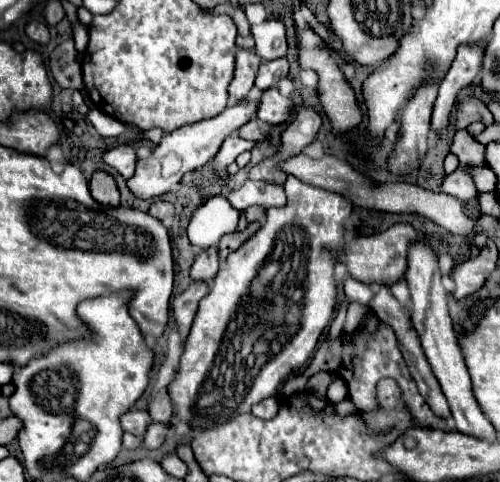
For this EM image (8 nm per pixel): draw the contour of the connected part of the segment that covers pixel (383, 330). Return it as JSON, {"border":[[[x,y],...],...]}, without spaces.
{"border":[[[379,323],[379,329],[375,333],[363,333],[359,329],[351,331],[351,333],[345,333],[341,331],[337,339],[329,341],[329,337],[325,337],[325,341],[319,345],[313,361],[309,363],[307,371],[299,373],[297,377],[289,377],[279,393],[281,397],[291,397],[299,391],[305,389],[305,383],[311,375],[319,373],[319,371],[327,371],[327,373],[333,373],[337,377],[341,377],[345,383],[347,383],[347,389],[349,389],[349,399],[355,401],[355,407],[359,411],[371,411],[371,409],[377,409],[377,399],[375,399],[375,387],[377,387],[377,381],[379,379],[385,379],[385,377],[391,377],[399,383],[401,391],[403,391],[403,401],[407,403],[413,419],[417,419],[419,423],[423,425],[431,425],[432,428],[442,429],[444,431],[450,431],[447,421],[445,419],[435,417],[433,411],[429,409],[429,405],[425,403],[425,399],[421,397],[417,385],[415,385],[415,379],[411,377],[409,373],[409,367],[401,355],[401,349],[399,349],[399,341],[393,333],[393,329],[385,323]]]}

